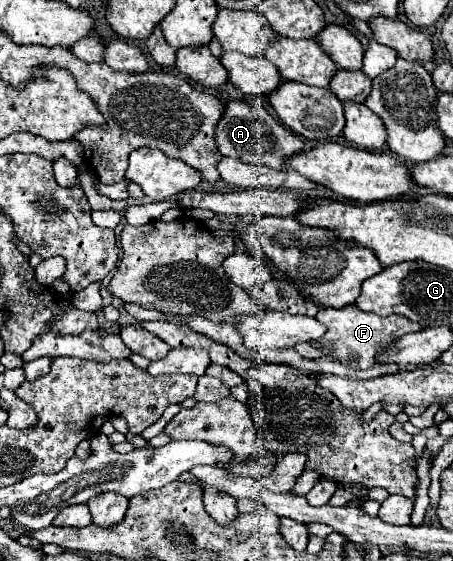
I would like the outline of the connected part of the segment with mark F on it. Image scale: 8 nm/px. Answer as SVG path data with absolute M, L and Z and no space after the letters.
M348 305L342 309L320 309L316 319L326 325L324 337L320 341L310 341L312 347L322 349L326 355L330 355L334 361L342 363L344 367L350 369L368 369L374 365L374 357L390 345L396 337L402 337L412 331L420 331L422 327L416 325L414 321L408 321L406 317L400 315L390 315L390 317L378 317L376 313L368 313L358 309L356 305Z

